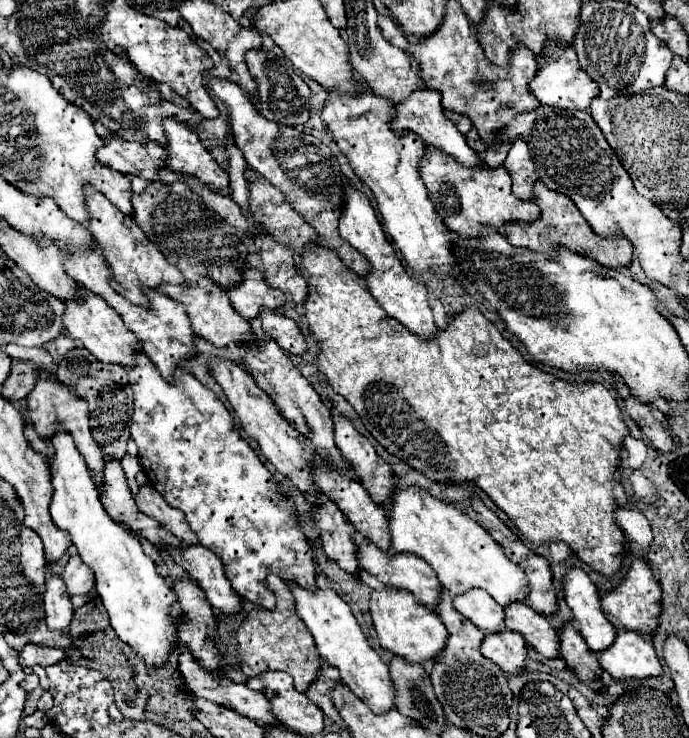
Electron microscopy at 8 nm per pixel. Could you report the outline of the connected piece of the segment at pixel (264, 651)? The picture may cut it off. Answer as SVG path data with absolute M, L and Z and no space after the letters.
M268 574L268 588L276 596L276 608L266 610L262 606L248 612L242 626L238 626L232 634L240 652L240 666L246 676L258 676L264 670L282 670L294 678L294 686L298 692L304 692L308 684L316 678L318 672L318 652L308 628L296 616L292 604L292 592L284 580L276 574Z

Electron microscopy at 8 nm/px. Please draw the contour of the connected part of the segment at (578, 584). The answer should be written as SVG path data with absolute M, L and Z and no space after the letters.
M572 568L562 578L564 600L578 622L580 634L592 652L600 652L612 644L616 628L600 612L600 596L588 574L580 568Z

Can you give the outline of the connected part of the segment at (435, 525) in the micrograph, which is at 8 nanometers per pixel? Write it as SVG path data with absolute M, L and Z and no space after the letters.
M394 476L388 522L392 536L390 550L422 556L452 596L466 592L468 588L484 588L500 606L524 600L528 582L522 568L506 558L500 544L478 522L450 502L434 498L426 488L414 484L404 486L400 478Z

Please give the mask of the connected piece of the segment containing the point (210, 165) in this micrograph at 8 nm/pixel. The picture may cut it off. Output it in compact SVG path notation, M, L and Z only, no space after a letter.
M168 116L164 118L164 132L168 150L166 164L170 170L200 178L200 182L212 188L216 194L230 194L228 172L220 168L192 128L188 128L176 116Z

